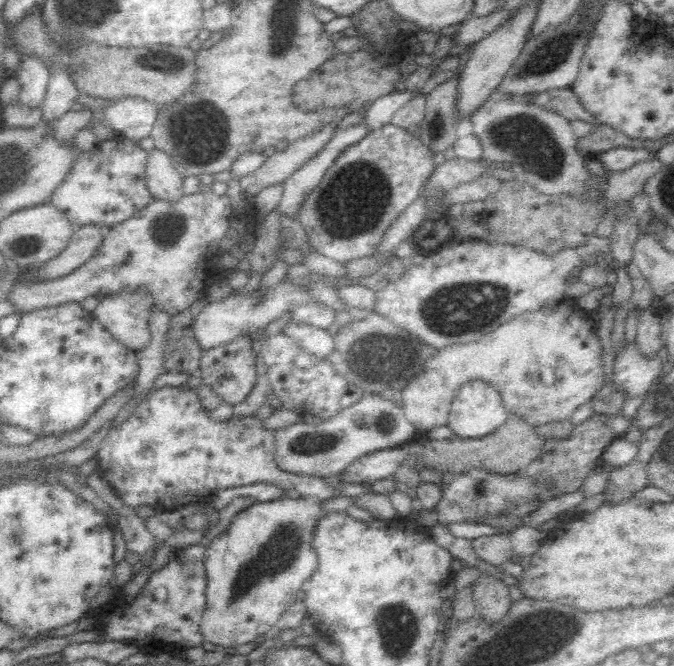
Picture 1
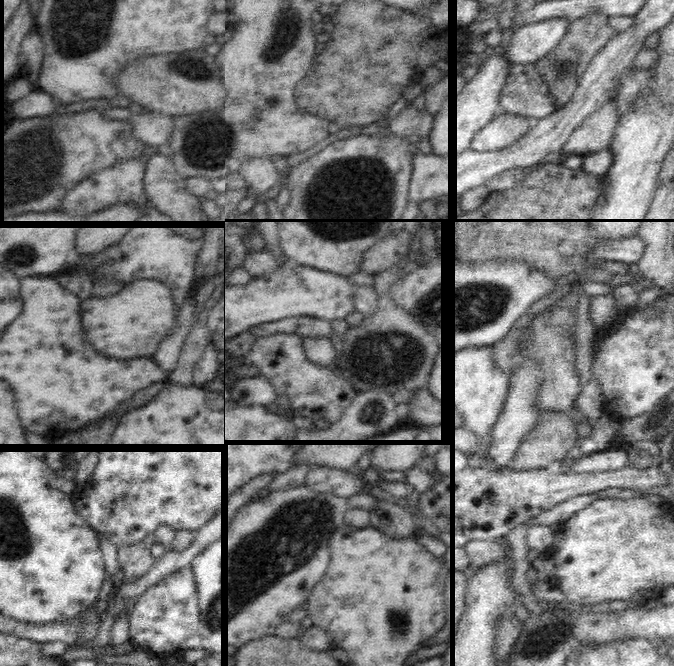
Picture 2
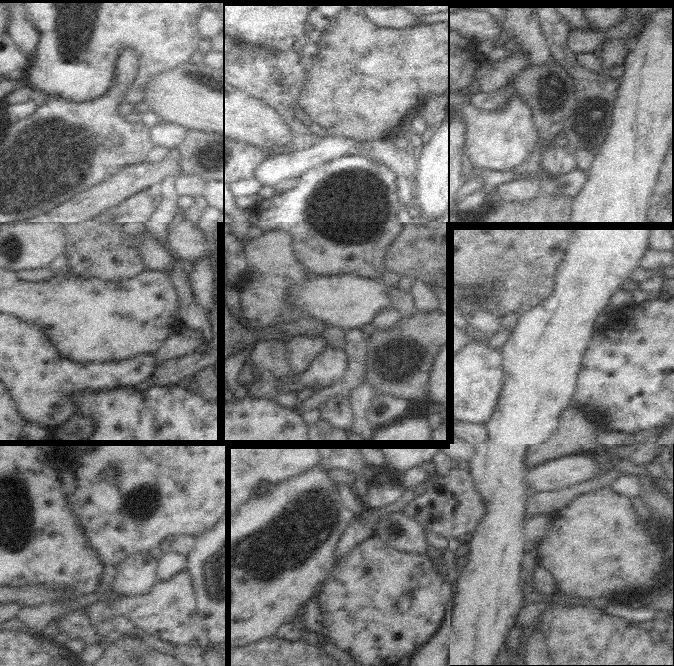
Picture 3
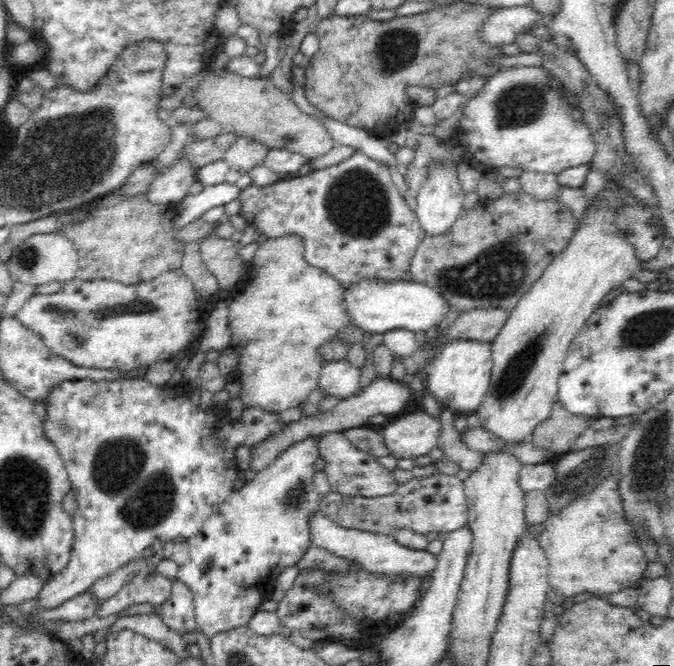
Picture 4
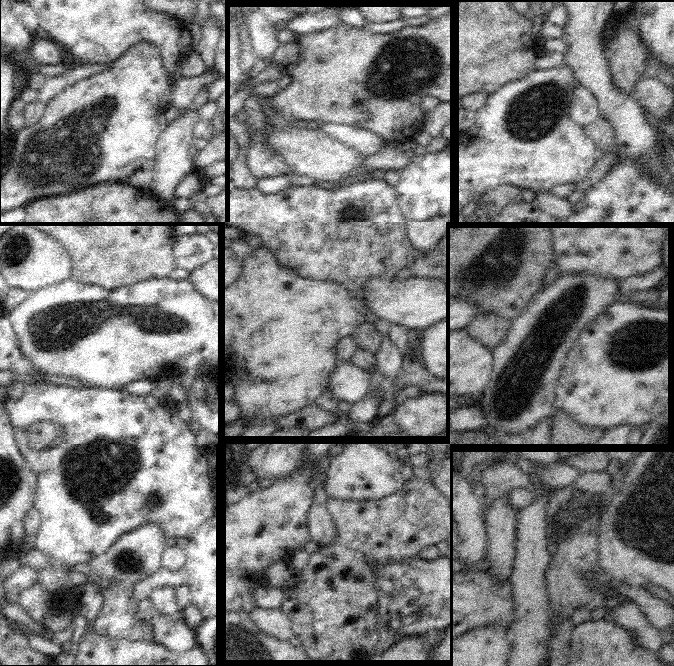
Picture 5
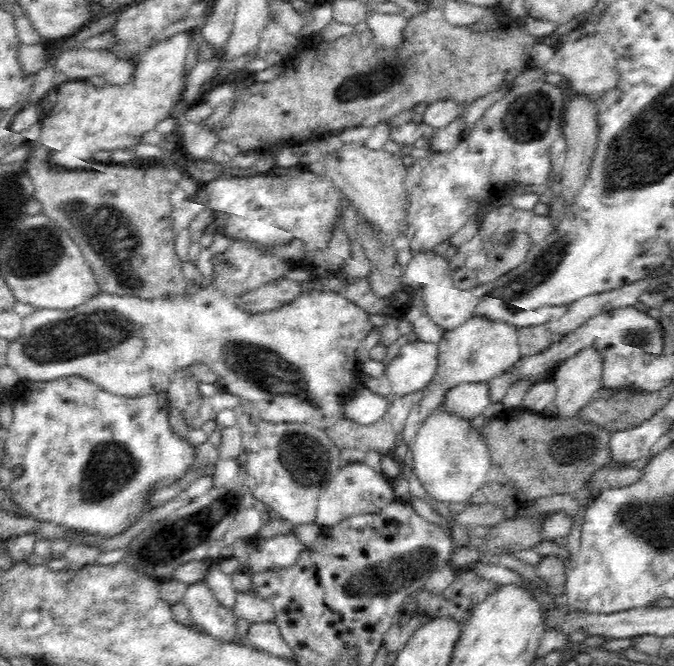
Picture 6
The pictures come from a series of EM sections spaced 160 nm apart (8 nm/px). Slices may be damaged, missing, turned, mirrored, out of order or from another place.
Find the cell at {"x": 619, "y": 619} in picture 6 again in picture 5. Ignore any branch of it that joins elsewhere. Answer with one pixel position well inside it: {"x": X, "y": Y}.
{"x": 417, "y": 597}

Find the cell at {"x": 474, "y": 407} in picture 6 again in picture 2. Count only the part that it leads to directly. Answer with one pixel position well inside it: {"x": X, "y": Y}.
{"x": 401, "y": 454}

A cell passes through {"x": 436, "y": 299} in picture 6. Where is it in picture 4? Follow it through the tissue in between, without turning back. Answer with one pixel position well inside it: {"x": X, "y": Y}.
{"x": 440, "y": 201}

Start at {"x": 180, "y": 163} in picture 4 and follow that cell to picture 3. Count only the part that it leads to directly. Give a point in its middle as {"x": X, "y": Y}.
{"x": 134, "y": 213}

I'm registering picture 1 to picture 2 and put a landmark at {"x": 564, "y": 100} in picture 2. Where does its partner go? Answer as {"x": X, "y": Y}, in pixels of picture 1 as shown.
{"x": 557, "y": 104}

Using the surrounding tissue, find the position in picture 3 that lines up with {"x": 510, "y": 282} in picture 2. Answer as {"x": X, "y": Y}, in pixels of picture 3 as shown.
{"x": 509, "y": 289}

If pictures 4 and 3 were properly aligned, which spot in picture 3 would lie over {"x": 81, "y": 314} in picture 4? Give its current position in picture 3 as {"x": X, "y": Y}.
{"x": 65, "y": 308}

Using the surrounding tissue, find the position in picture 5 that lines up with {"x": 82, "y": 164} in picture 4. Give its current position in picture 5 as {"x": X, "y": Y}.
{"x": 77, "y": 160}

